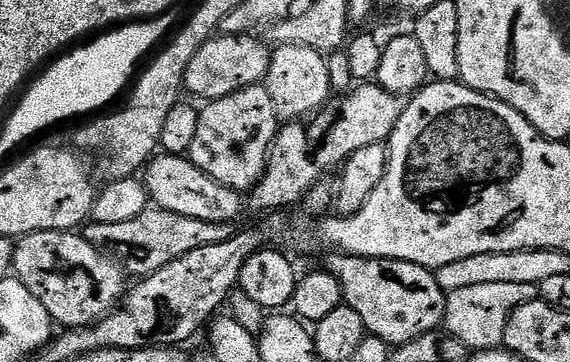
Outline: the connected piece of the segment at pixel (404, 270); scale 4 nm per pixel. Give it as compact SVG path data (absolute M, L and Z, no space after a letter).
M341 255L339 259L338 279L340 289L344 291L343 303L352 308L358 318L362 318L365 329L371 335L382 338L390 346L399 346L427 332L435 332L444 324L448 297L443 286L437 282L433 269L423 268L405 260L372 260L370 257L349 255Z

